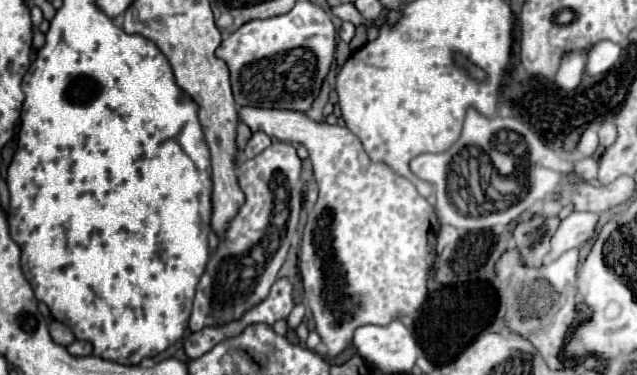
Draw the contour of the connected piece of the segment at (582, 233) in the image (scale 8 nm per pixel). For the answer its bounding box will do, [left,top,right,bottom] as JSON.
[549,213,597,259]

